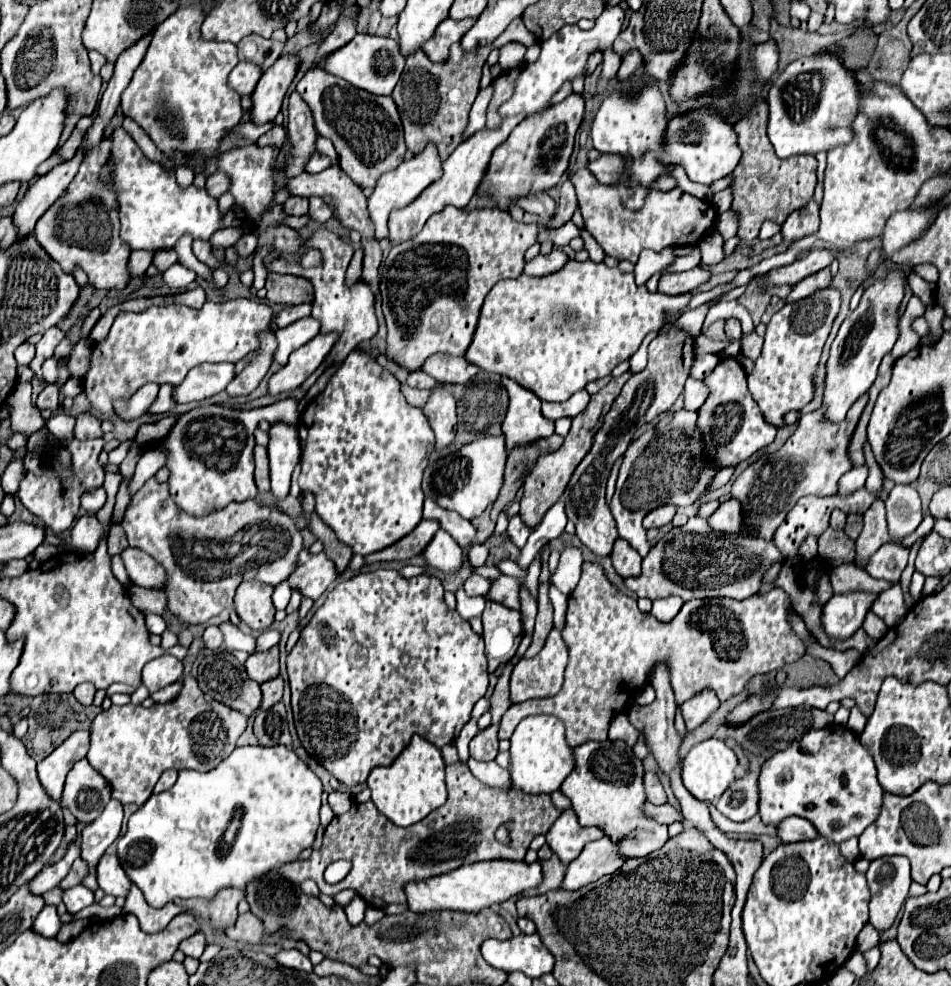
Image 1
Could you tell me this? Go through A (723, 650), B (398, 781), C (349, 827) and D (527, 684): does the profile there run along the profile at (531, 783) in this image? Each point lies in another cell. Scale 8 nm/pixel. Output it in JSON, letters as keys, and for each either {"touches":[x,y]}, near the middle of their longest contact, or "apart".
{"A":{"touches":[545,714]},"B":"apart","C":{"touches":[529,793]},"D":"apart"}

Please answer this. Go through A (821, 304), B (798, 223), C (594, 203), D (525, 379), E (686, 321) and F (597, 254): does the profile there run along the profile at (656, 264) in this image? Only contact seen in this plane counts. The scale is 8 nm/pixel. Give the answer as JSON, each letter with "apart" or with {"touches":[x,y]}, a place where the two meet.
{"A":"apart","B":"apart","C":{"touches":[653,250]},"D":{"touches":[635,281]},"E":"apart","F":"apart"}

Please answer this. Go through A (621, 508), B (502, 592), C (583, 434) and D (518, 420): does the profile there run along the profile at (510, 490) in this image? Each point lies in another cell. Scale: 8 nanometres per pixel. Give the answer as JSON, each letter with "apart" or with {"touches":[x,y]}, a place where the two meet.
{"A":"apart","B":"apart","C":{"touches":[540,456]},"D":{"touches":[532,442]}}

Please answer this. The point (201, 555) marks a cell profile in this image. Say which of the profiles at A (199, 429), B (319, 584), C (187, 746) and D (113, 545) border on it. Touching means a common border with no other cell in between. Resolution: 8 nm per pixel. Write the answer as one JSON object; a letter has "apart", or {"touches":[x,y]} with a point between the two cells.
{"A":{"touches":[204,514]},"B":{"touches":[295,565]},"C":"apart","D":{"touches":[125,534]}}

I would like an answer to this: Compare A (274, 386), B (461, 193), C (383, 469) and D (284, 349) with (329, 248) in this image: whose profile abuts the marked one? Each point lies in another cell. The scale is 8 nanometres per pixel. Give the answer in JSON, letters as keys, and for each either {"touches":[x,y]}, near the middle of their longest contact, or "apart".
{"A":{"touches":[333,343]},"B":"apart","C":{"touches":[348,354]},"D":{"touches":[318,321]}}

